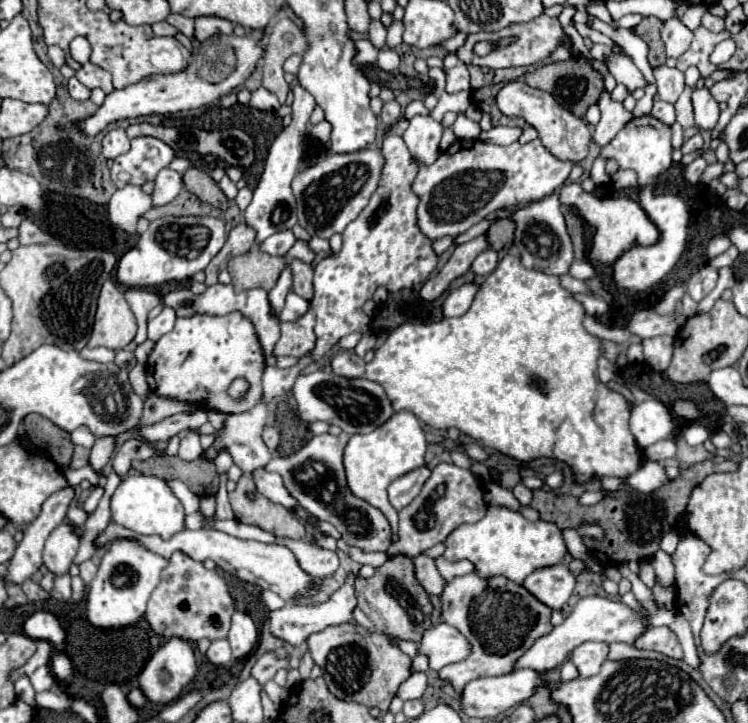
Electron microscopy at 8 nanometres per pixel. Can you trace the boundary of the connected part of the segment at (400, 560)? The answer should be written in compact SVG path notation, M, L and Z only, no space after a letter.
M389 556L387 562L379 566L371 578L367 580L357 578L355 596L357 596L357 606L369 616L375 628L393 638L411 640L419 644L423 634L433 626L431 622L433 604L429 602L429 594L417 582L415 566L409 556Z

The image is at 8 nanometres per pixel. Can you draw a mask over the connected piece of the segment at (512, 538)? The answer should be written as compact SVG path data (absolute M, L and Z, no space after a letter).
M489 506L487 514L475 524L461 524L445 538L445 558L449 562L469 560L475 566L475 574L481 578L505 576L515 584L523 584L523 580L547 566L561 564L567 554L567 546L563 534L551 522L531 522L521 512L511 510L507 506Z

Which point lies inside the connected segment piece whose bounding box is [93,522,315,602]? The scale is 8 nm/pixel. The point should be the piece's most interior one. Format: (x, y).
(270, 566)

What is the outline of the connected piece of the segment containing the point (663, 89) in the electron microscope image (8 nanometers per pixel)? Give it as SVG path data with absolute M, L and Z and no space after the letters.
M655 66L653 68L655 80L657 80L657 90L659 90L659 98L665 102L675 102L679 98L679 94L685 88L685 80L683 80L683 72L669 68L669 66Z

